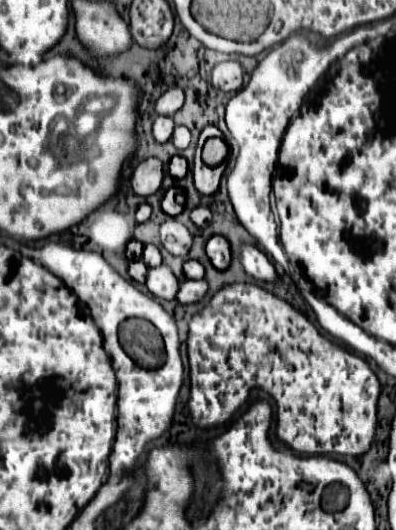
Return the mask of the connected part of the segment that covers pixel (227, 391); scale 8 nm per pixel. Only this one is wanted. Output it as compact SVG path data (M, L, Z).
M232 284L212 296L208 306L190 320L188 334L190 358L190 414L196 426L218 426L250 398L254 388L264 390L276 400L276 434L292 450L302 454L348 454L368 452L376 430L376 402L380 382L364 358L326 340L316 326L288 302L252 284Z

